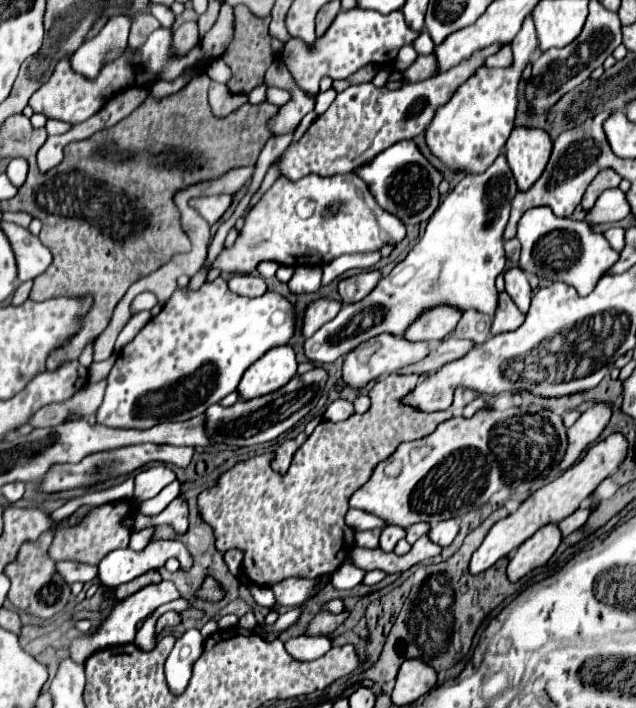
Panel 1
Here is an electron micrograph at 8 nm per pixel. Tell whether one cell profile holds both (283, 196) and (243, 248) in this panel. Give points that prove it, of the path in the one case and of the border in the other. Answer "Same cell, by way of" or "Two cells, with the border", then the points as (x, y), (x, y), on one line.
Same cell, by way of (271, 213)

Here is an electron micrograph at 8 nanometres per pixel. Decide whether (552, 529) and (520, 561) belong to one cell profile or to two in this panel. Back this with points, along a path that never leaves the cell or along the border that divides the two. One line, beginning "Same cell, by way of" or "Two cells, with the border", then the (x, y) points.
Same cell, by way of (523, 560)

